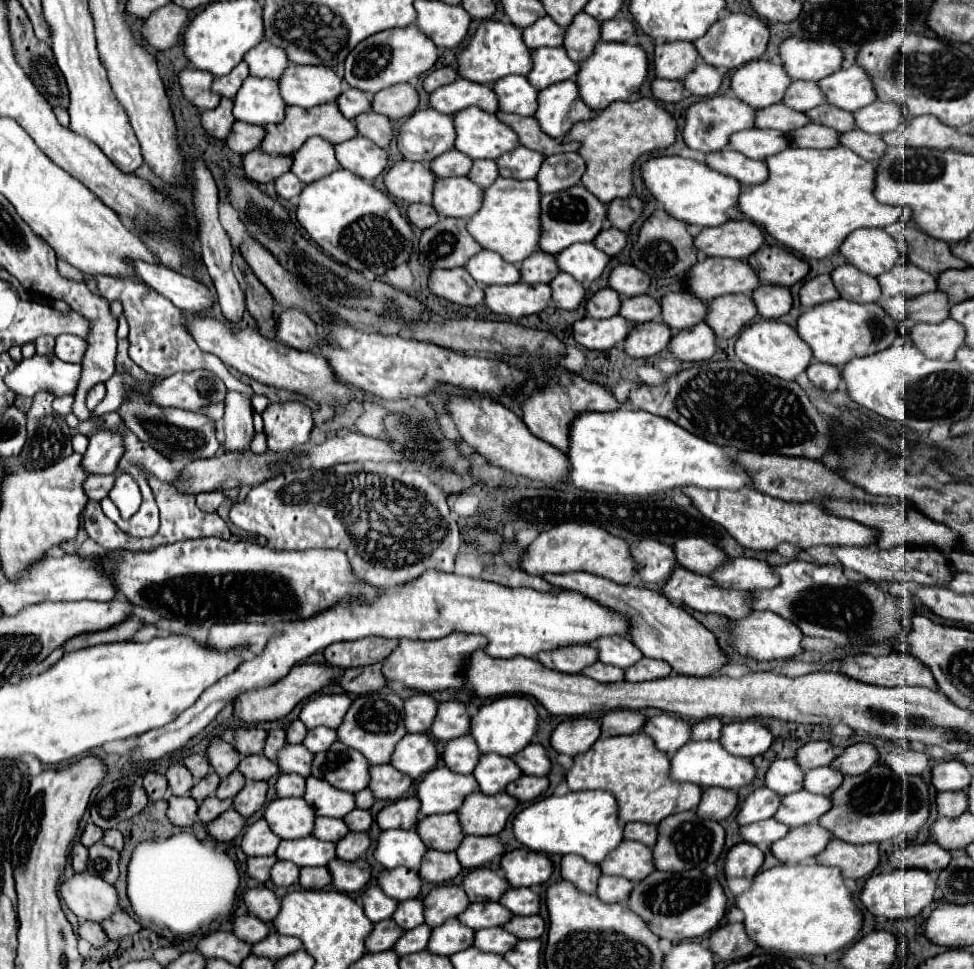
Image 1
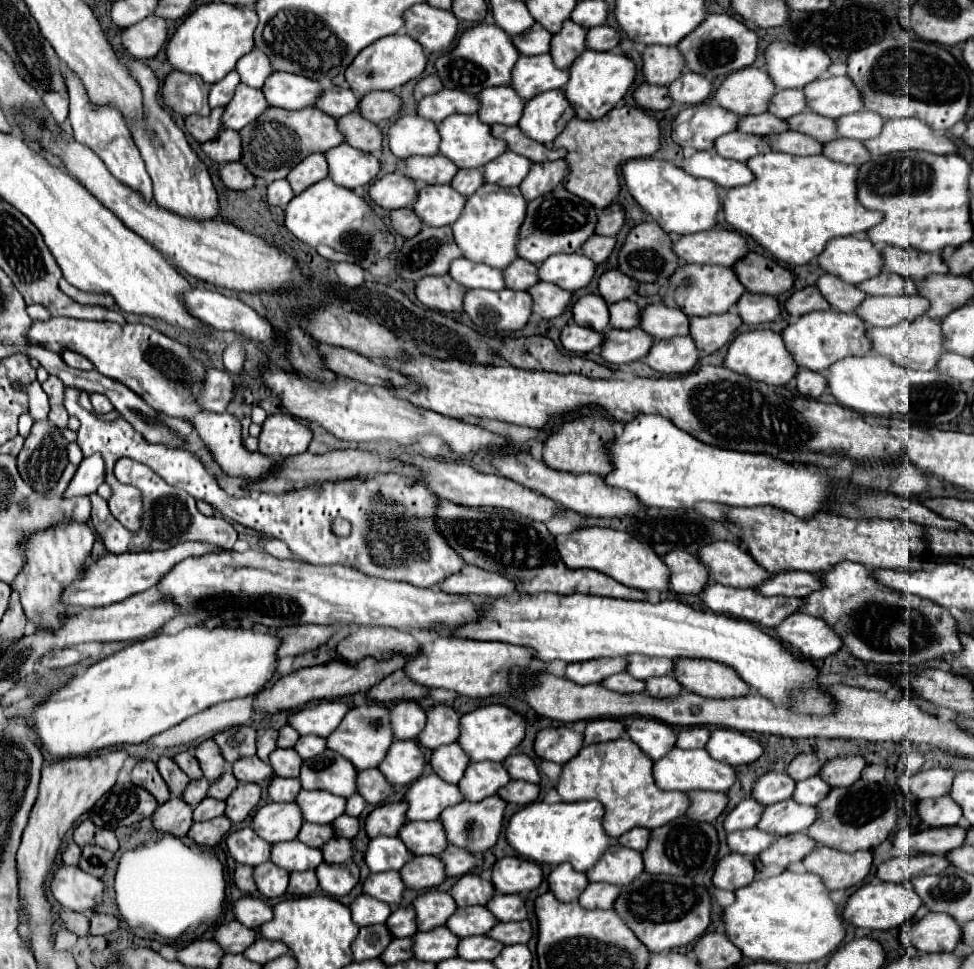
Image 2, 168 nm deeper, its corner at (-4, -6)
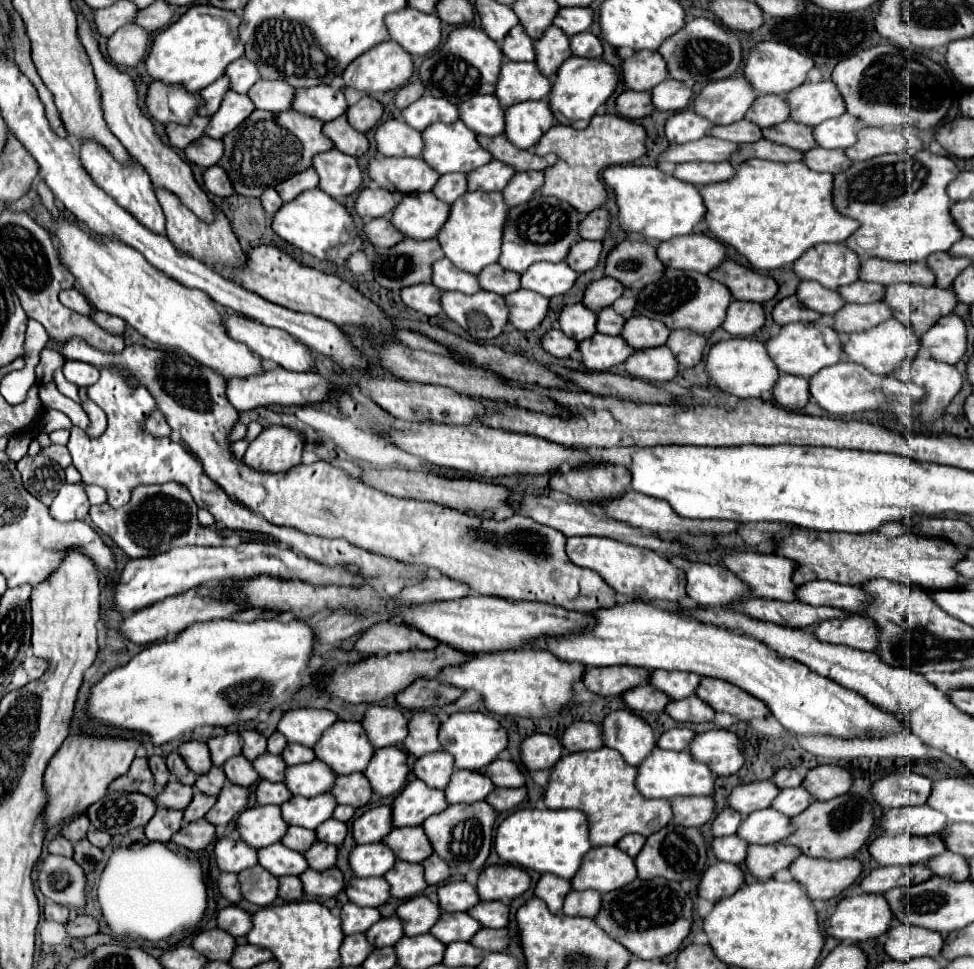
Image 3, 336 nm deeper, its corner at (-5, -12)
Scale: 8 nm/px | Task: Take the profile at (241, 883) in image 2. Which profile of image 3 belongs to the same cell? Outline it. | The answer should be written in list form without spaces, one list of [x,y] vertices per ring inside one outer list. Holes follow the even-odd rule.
[[[222,873],[220,881],[218,881],[218,889],[232,903],[238,903],[242,899],[242,891],[240,891],[240,883],[238,883],[236,873]]]

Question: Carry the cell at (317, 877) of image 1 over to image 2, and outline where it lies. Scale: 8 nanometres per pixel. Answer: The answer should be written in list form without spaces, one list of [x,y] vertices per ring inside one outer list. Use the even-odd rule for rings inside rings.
[[[301,871],[301,873],[291,873],[289,875],[289,887],[287,891],[291,895],[311,895],[311,893],[317,893],[319,891],[319,885],[317,885],[317,877],[315,877],[315,871]]]

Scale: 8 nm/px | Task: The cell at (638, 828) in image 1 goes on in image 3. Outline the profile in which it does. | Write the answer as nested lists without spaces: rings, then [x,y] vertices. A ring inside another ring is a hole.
[[[626,835],[624,839],[620,839],[618,847],[622,851],[626,851],[630,857],[636,857],[642,851],[644,843],[646,843],[646,837],[642,837],[642,835]]]

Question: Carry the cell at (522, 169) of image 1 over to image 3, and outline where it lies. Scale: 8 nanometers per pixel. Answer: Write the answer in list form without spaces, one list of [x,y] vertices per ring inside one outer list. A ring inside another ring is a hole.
[[[490,161],[488,165],[468,173],[468,191],[502,191],[510,183],[512,175],[516,175],[516,171],[506,163]]]

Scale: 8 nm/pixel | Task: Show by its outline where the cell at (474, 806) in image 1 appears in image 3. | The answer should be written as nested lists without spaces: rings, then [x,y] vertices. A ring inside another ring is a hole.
[[[486,801],[472,803],[472,805],[450,805],[446,811],[428,817],[422,827],[434,847],[444,861],[450,863],[454,873],[466,875],[470,869],[482,869],[490,849],[492,849],[492,829],[496,821],[496,811]]]

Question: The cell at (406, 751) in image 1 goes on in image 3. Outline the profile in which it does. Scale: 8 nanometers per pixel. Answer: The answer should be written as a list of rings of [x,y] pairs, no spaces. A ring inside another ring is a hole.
[[[400,747],[376,749],[368,769],[364,771],[374,793],[382,797],[400,793],[408,781],[408,773],[410,769],[406,765],[406,751]]]

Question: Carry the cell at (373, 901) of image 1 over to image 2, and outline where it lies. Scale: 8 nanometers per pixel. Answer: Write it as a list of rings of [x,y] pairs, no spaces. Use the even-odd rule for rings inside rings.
[[[359,895],[353,899],[353,903],[349,905],[351,913],[353,913],[353,921],[355,925],[363,927],[363,925],[375,925],[375,923],[385,923],[387,917],[391,915],[391,907],[383,901],[377,901],[373,897],[367,895]]]

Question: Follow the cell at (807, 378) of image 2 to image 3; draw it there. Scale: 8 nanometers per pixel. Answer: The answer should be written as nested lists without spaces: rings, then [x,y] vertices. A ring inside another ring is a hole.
[[[780,375],[774,385],[774,399],[788,411],[802,411],[810,401],[808,381],[798,375]]]

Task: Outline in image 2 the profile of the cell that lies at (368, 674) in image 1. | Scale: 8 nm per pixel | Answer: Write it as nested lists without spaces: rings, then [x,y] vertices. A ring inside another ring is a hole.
[[[401,669],[401,671],[395,671],[393,675],[385,677],[385,681],[377,683],[373,689],[369,689],[367,695],[377,701],[401,701],[401,699],[417,701],[421,697],[427,697],[429,691],[431,689],[411,681],[407,677],[407,673]]]

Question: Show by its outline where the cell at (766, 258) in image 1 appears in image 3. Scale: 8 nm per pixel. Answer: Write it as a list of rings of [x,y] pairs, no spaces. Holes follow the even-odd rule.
[[[732,259],[724,261],[720,267],[708,273],[712,279],[726,285],[734,299],[738,301],[756,301],[766,303],[778,293],[778,283],[768,277],[752,271],[746,265],[740,265]]]

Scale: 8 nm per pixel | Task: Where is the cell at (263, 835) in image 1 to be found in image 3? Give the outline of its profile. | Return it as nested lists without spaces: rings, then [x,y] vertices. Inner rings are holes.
[[[218,839],[214,847],[214,855],[220,871],[240,873],[248,867],[258,865],[256,859],[258,849],[248,847],[248,843],[244,843],[242,839]]]

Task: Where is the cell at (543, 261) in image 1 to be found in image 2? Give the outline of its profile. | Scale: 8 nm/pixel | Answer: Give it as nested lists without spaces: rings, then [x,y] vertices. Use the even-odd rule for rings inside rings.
[[[515,259],[511,265],[507,265],[503,269],[503,277],[505,277],[505,285],[515,291],[525,291],[537,283],[535,265],[523,259]]]

